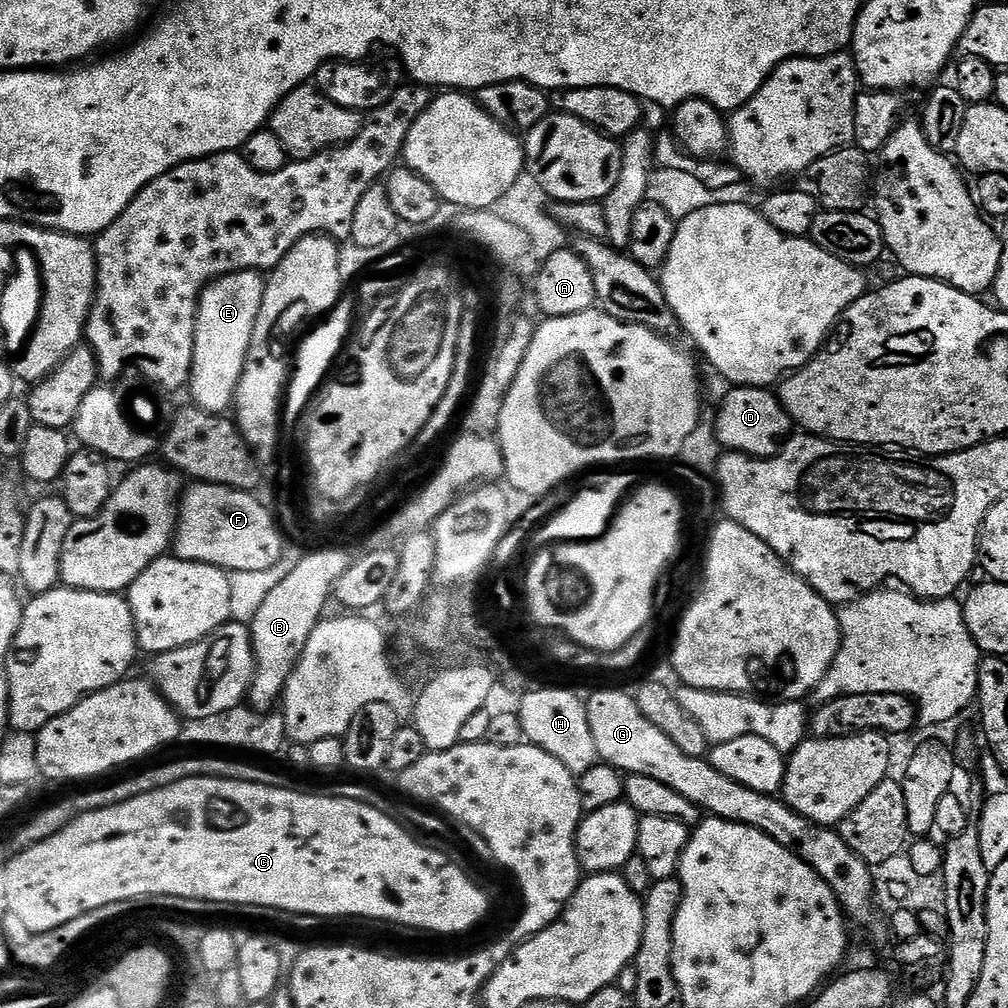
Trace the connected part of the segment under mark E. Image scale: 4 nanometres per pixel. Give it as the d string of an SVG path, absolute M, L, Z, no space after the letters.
M231 272L213 280L200 296L196 311L196 333L192 339L192 378L190 381L191 403L195 407L224 414L233 407L236 387L240 385L246 354L250 350L250 334L254 334L254 322L258 322L258 310L262 310L265 277L259 272Z

